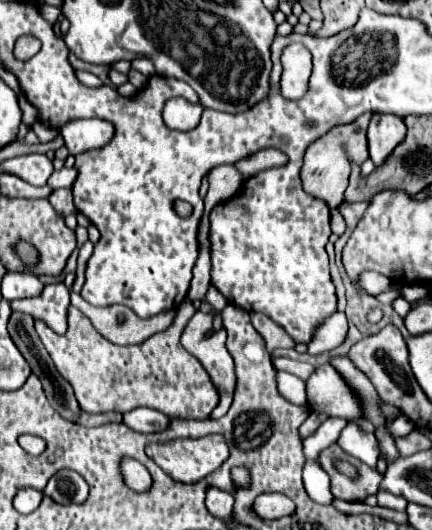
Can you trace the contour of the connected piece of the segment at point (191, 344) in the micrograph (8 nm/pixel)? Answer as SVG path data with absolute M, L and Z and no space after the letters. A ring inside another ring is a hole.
M202 301L200 310L196 311L194 317L188 321L186 329L182 331L182 339L180 341L182 341L182 347L190 355L194 355L202 363L202 367L208 371L208 375L210 375L210 379L214 387L216 387L218 395L220 395L220 401L218 401L218 405L216 405L216 409L212 411L210 417L212 419L220 419L222 415L226 415L226 411L228 411L228 407L232 403L232 393L234 393L236 386L234 361L226 348L227 333L225 329L220 329L223 327L221 313L213 312L212 307L206 301ZM202 311L214 314L213 325L212 315L204 315Z

